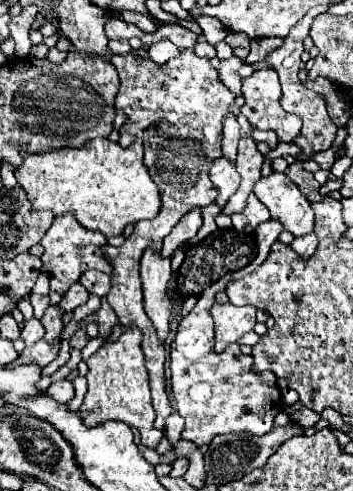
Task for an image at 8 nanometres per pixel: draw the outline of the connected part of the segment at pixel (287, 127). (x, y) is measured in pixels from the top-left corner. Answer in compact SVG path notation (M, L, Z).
M274 69L254 71L242 81L244 105L240 113L262 131L276 131L280 141L292 141L300 133L300 119L280 107L280 81Z

